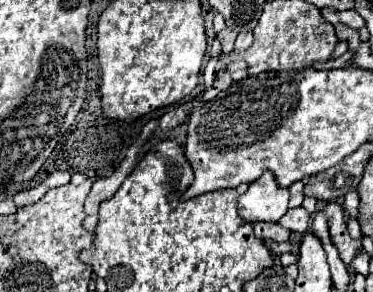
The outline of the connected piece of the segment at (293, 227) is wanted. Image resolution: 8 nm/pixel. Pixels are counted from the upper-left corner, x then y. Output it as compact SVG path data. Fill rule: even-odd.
M304 207L288 209L286 215L280 219L280 225L296 233L306 233L310 229L310 213Z

